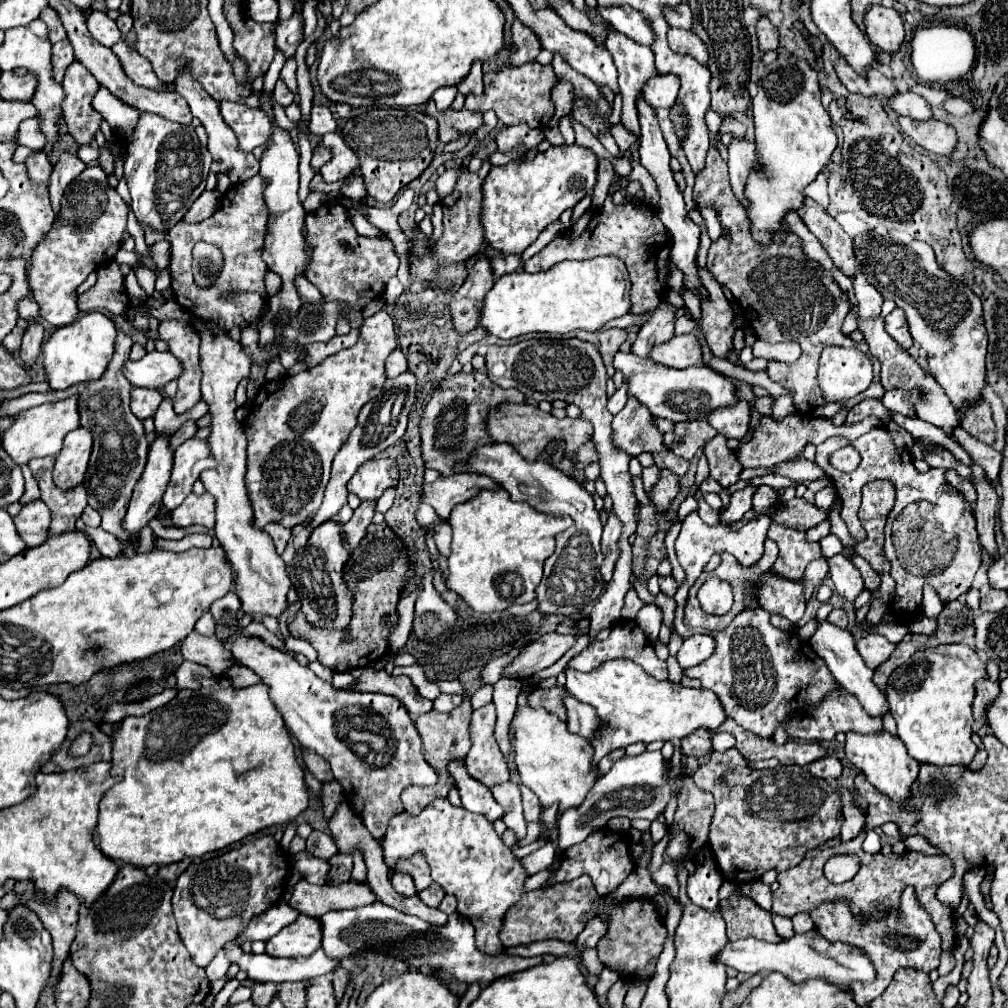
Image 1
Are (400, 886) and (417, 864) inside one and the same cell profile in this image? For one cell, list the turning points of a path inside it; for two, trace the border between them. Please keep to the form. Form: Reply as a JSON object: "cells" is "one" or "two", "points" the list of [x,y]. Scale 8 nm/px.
{"cells":"two","points":[[395,871],[400,871],[409,874],[414,879],[414,884],[417,893]]}

